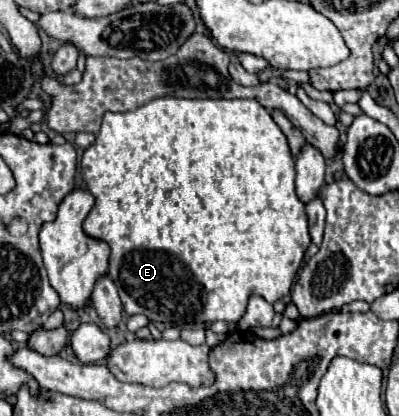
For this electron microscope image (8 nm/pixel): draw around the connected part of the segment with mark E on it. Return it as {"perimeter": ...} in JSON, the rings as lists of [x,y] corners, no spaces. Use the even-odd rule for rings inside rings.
{"perimeter":[[[160,97],[128,113],[106,113],[102,119],[102,129],[96,135],[96,143],[88,147],[82,155],[80,171],[88,191],[96,197],[96,205],[84,219],[84,231],[90,237],[102,239],[110,245],[108,275],[116,283],[124,311],[128,315],[142,313],[154,323],[166,323],[178,329],[198,329],[198,325],[206,325],[212,321],[226,321],[230,327],[228,333],[232,333],[238,329],[238,323],[244,317],[248,299],[252,295],[260,295],[268,303],[274,303],[290,295],[290,287],[302,265],[304,253],[312,241],[308,233],[308,215],[306,215],[306,205],[296,195],[294,157],[290,153],[286,135],[272,121],[268,109],[256,103],[256,99]]]}

